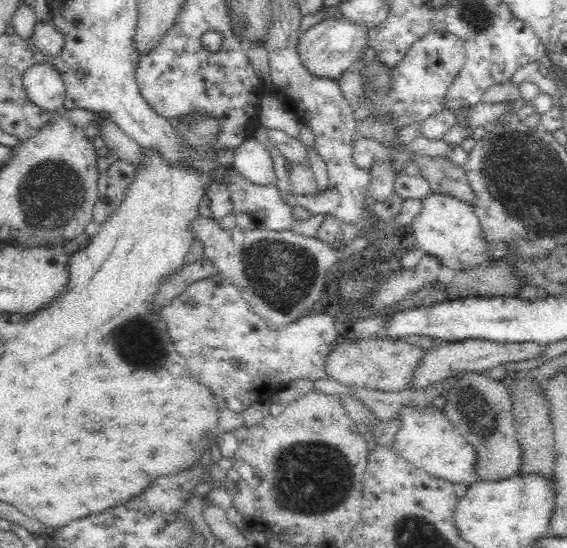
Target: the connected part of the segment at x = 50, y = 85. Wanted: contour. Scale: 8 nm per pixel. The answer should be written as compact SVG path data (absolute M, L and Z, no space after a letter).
M38 63L23 73L23 86L38 107L51 113L63 109L65 83L54 64Z

